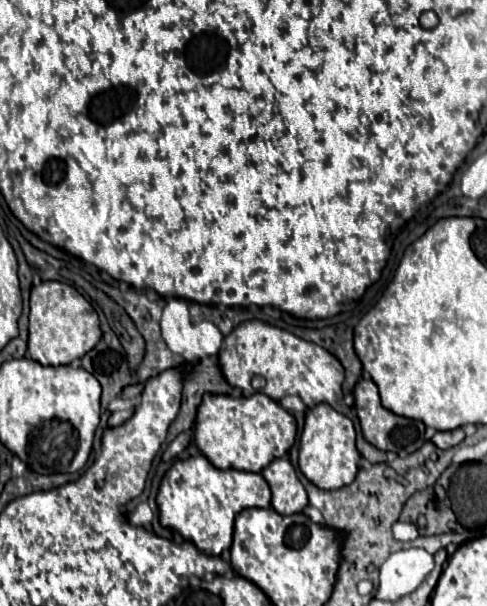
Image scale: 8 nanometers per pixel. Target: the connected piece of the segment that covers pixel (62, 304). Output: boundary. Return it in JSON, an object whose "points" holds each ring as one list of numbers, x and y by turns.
{"points":[[41,282,31,288,29,314,29,354,33,360,49,366,71,364,87,354,101,338,99,316,95,308,69,284]]}

